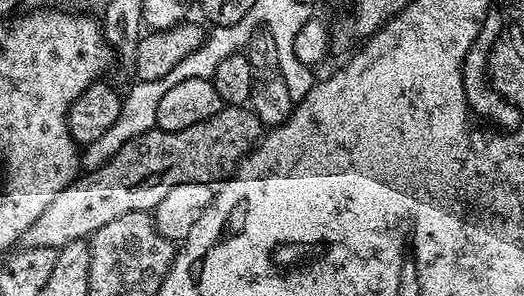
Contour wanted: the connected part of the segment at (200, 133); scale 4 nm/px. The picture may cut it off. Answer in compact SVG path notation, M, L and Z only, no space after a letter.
M224 105L218 115L186 131L171 133L152 129L130 139L98 171L77 176L54 195L54 203L30 223L22 241L27 247L50 247L60 250L72 241L91 238L98 227L106 227L118 215L142 213L155 209L178 183L212 185L232 176L245 155L262 136L258 115L244 105Z

